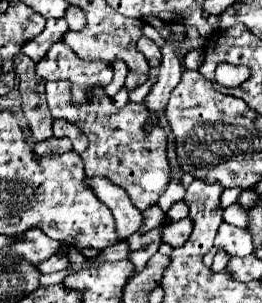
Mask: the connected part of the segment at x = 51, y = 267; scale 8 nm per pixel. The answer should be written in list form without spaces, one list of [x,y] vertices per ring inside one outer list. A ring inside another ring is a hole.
[[[61,242],[61,244],[63,244],[63,250],[59,250],[59,254],[53,254],[49,260],[45,260],[37,266],[41,274],[49,274],[49,272],[57,272],[57,270],[67,268],[67,250],[75,248],[75,242]]]

